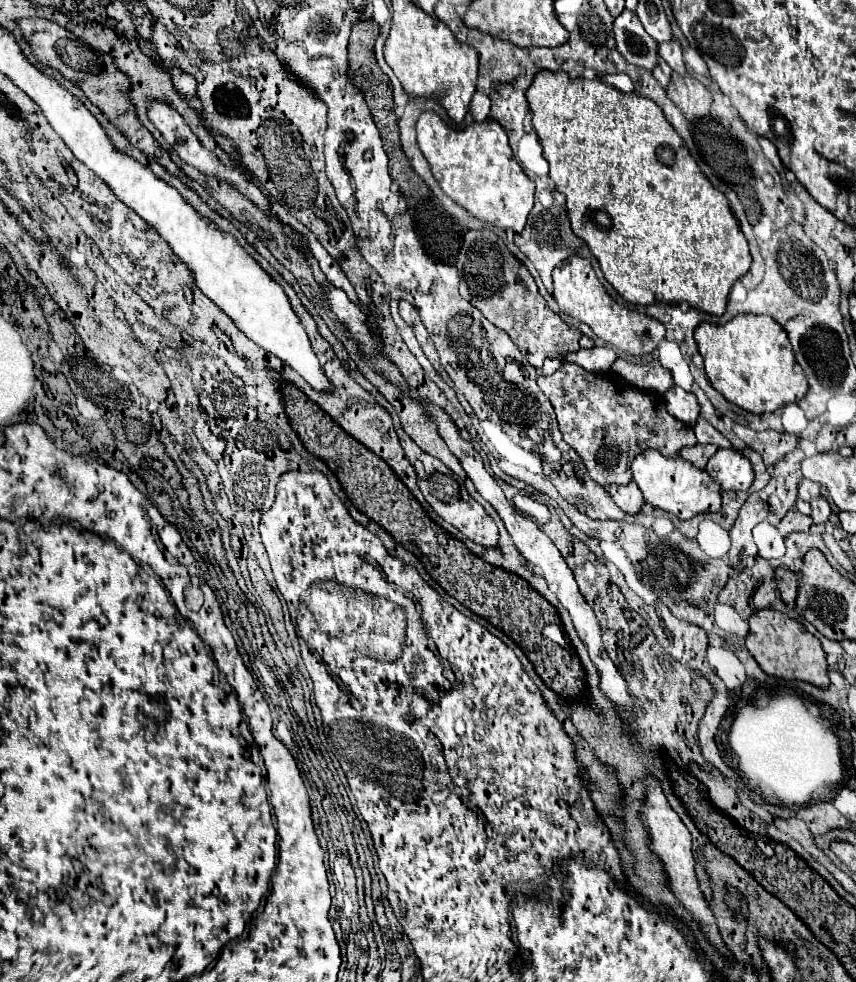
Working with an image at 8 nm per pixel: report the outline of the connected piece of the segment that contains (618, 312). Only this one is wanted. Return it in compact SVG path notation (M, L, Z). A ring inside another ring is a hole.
M570 256L562 264L558 264L552 272L554 278L554 298L560 306L560 310L584 324L588 324L598 338L602 338L606 344L610 344L616 350L622 350L630 356L648 356L660 340L664 338L664 324L644 312L630 310L622 304L618 304L602 286L598 276L594 274L588 260L580 256Z

